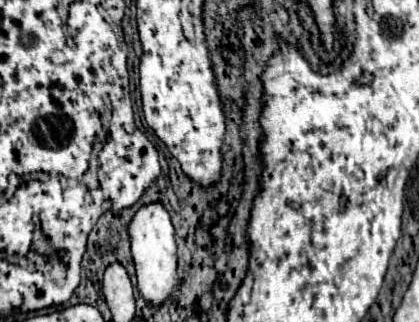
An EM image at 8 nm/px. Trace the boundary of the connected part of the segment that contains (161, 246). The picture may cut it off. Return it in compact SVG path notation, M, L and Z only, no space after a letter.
M150 202L146 206L140 206L128 224L128 234L130 234L130 248L138 276L138 288L150 304L160 306L178 284L174 228L170 222L170 214L162 206L162 202Z

